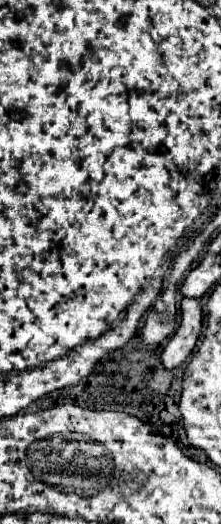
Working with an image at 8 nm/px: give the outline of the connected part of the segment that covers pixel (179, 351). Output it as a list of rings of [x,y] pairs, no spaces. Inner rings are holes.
[[[184,297],[180,309],[182,309],[180,327],[162,351],[162,365],[166,369],[174,369],[174,367],[182,365],[188,359],[188,355],[192,353],[192,349],[196,347],[196,341],[202,333],[204,315],[202,315],[202,307],[200,307],[200,299]]]

